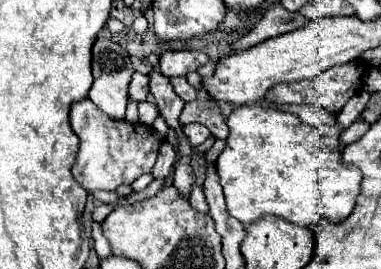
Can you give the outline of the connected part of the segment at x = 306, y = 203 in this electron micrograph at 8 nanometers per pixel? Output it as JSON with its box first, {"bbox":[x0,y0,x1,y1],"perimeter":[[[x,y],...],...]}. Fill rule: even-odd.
{"bbox":[216,106,360,226],"perimeter":[[[240,106],[228,118],[230,136],[226,138],[226,148],[216,160],[216,168],[220,172],[220,184],[226,196],[228,214],[240,220],[244,226],[260,220],[262,216],[274,214],[296,226],[312,226],[318,220],[330,220],[334,224],[342,222],[342,218],[350,216],[354,208],[356,196],[360,192],[360,170],[354,166],[344,166],[342,152],[338,150],[342,128],[338,124],[332,126],[310,126],[304,124],[298,116],[286,114],[280,110],[260,108],[260,106]]]}

